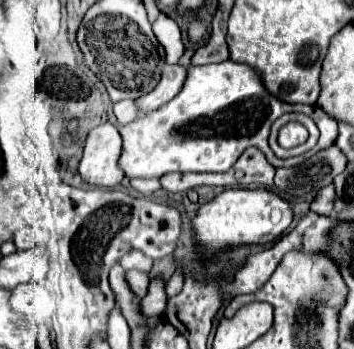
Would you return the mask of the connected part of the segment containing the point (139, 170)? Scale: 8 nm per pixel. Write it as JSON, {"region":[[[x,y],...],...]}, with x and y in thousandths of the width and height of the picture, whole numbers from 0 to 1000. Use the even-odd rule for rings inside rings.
{"region":[[[627,175],[582,192],[537,186],[525,249],[480,295],[339,364],[339,381],[350,398],[339,479],[356,507],[424,513],[458,507],[480,490],[644,490],[701,421],[734,427],[774,479],[831,479],[887,438],[944,415],[955,393],[955,352],[904,307],[893,312],[876,301],[785,289],[751,261],[740,215],[723,198],[667,175]],[[819,318],[876,330],[904,370],[904,398],[898,415],[853,450],[791,456],[757,421],[757,387],[768,352]]]}

